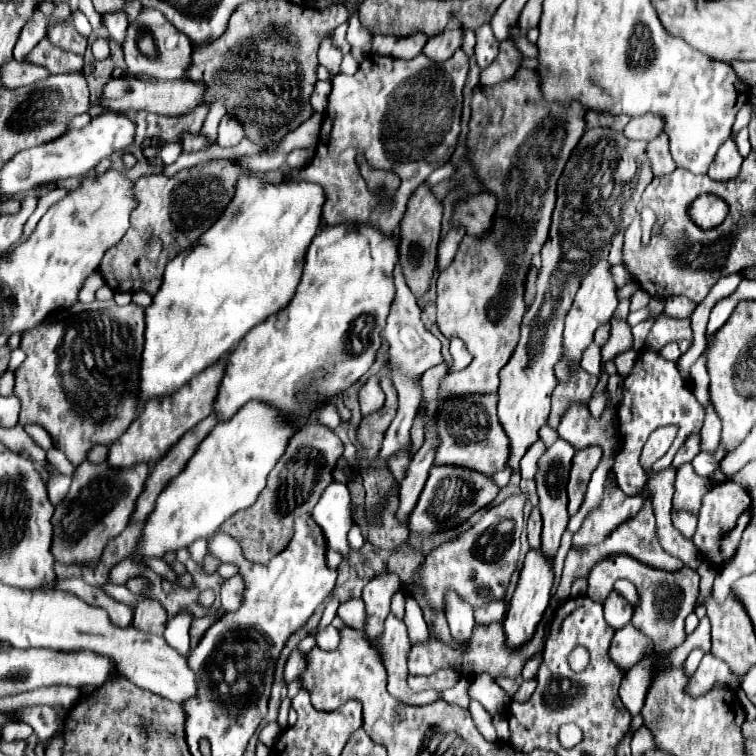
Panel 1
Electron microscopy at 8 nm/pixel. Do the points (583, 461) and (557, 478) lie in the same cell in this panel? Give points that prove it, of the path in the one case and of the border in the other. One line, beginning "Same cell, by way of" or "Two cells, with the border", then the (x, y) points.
Two cells, with the border (570, 516), (568, 512), (567, 483), (569, 471), (571, 468), (571, 461), (576, 451)

